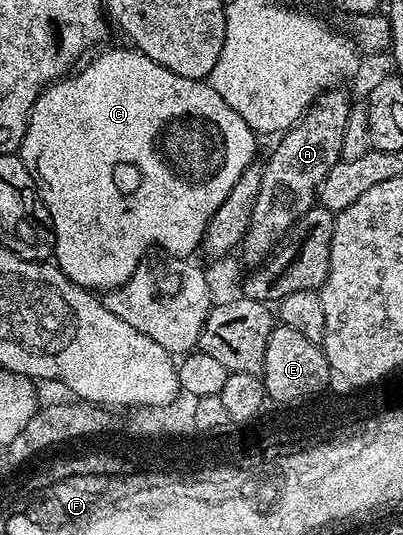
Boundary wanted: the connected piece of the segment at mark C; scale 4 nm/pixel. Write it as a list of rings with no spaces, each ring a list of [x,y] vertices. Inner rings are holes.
[[[127,48],[108,49],[105,53],[98,54],[85,69],[77,68],[71,75],[53,81],[34,103],[18,150],[20,160],[32,177],[32,182],[36,184],[40,198],[44,200],[50,218],[50,228],[56,236],[55,264],[60,266],[60,270],[74,284],[81,285],[89,291],[117,289],[122,283],[126,283],[126,279],[130,279],[138,263],[145,260],[149,252],[147,249],[151,245],[157,245],[160,248],[157,250],[174,257],[188,257],[195,249],[199,250],[214,211],[222,207],[222,199],[230,195],[230,187],[238,183],[242,171],[246,171],[246,167],[257,160],[257,134],[253,133],[246,119],[242,119],[242,115],[238,115],[238,111],[234,111],[234,107],[230,107],[230,103],[226,103],[226,99],[222,99],[222,95],[218,95],[218,91],[212,89],[207,80],[195,81],[182,75],[174,75],[166,67],[156,65],[154,59],[150,59],[139,49]]]

